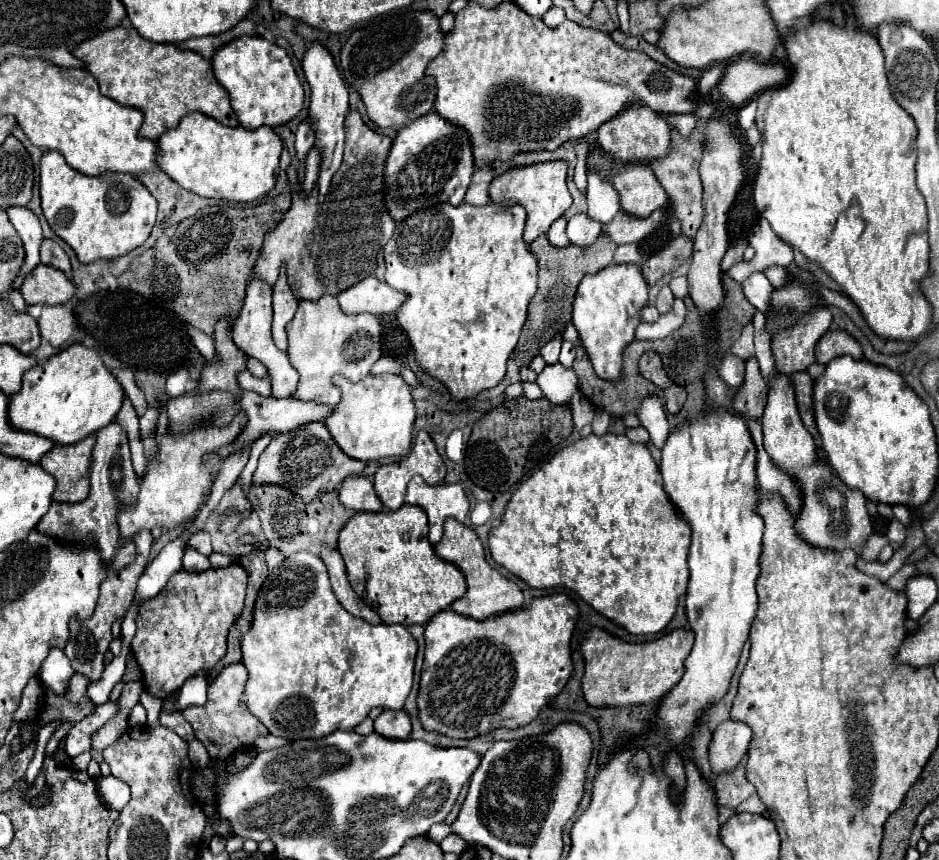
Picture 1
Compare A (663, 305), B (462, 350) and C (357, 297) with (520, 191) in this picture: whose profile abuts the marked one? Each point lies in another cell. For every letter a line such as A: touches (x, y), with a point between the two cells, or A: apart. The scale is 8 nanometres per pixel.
A: apart
B: touches (525, 220)
C: apart

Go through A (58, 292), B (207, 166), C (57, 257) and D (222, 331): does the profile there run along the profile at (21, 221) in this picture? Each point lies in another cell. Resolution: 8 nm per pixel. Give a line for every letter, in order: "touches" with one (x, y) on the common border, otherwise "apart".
A: touches (28, 275)
B: apart
C: touches (39, 251)
D: apart

